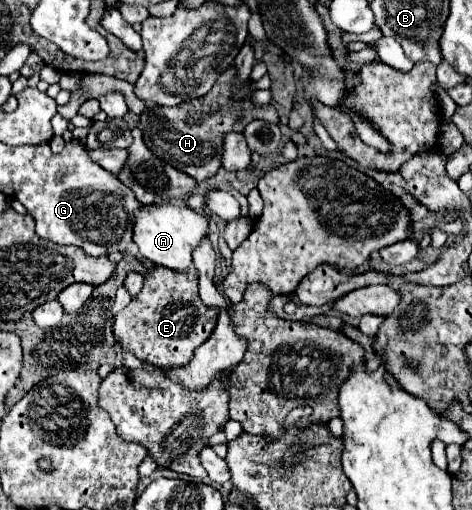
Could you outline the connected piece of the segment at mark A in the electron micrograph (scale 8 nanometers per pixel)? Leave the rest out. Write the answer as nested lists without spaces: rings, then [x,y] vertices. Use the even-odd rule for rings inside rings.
[[[143,205],[143,209],[135,213],[133,243],[139,247],[139,253],[157,267],[187,271],[187,267],[191,265],[191,253],[205,235],[207,217],[185,205]]]

